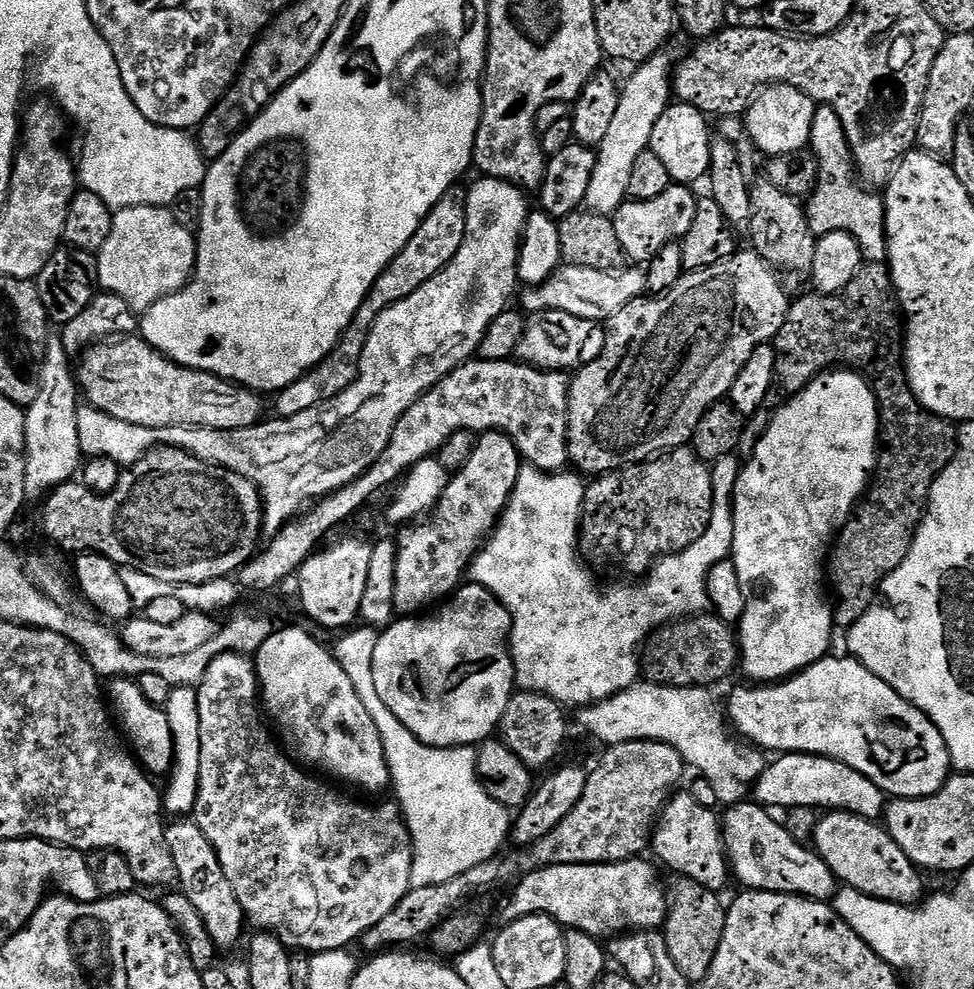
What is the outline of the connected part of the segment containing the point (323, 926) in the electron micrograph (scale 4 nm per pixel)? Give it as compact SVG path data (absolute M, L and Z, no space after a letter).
M224 652L221 656L216 657L210 664L205 678L198 685L199 698L199 714L200 714L200 785L198 786L198 798L194 809L194 819L206 834L206 838L210 838L210 842L214 846L214 850L218 854L218 860L222 862L222 870L226 874L226 882L230 882L230 886L234 886L234 894L238 898L238 902L242 906L247 923L254 926L253 929L259 930L261 933L272 933L281 940L289 950L299 950L315 954L317 952L335 952L344 950L349 947L351 940L359 941L366 930L370 930L378 922L382 922L382 918L386 918L386 914L390 914L390 910L394 910L394 906L398 906L398 902L402 902L402 898L408 893L409 888L413 887L412 883L412 836L408 833L408 826L404 822L404 814L399 803L392 804L359 804L356 800L347 800L340 792L335 792L332 788L323 788L316 780L311 780L298 765L292 764L292 760L276 745L274 737L268 733L268 728L264 725L264 720L260 717L262 714L261 686L257 679L256 665L247 655L240 655L237 652Z

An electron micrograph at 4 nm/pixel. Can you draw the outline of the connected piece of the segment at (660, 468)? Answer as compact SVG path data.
M688 446L673 448L671 452L645 460L642 464L607 473L593 479L591 483L587 485L586 503L582 509L583 515L588 515L588 521L582 527L583 551L589 561L617 564L636 576L643 577L651 572L663 557L687 552L694 542L704 537L708 523L712 520L712 468Z

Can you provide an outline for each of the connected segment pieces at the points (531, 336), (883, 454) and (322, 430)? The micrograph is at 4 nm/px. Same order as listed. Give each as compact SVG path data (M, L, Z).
M549 312L527 325L518 353L523 363L545 372L568 372L594 362L608 341L608 333L595 320L578 318L565 312Z
M865 263L856 277L835 296L811 295L791 301L786 322L774 341L781 386L788 394L795 394L804 391L825 370L837 366L848 370L868 368L867 375L874 381L877 402L872 468L868 468L868 476L864 476L864 484L860 484L861 498L830 552L830 584L836 587L836 596L840 599L838 620L844 626L850 626L862 618L864 611L877 599L881 581L907 558L916 530L922 523L932 484L957 451L958 436L955 431L952 433L953 425L949 421L926 411L908 387L901 357L900 360L896 357L895 340L899 334L901 337L902 320L898 300L894 295L892 273L887 263Z
M480 178L480 181L473 186L469 192L466 192L466 203L468 205L468 226L467 236L464 239L458 254L454 256L452 261L444 267L439 274L430 282L426 282L418 290L414 290L414 294L410 294L405 300L399 300L397 304L392 304L385 312L381 312L377 316L376 321L372 323L372 331L368 333L368 340L364 344L364 354L360 357L360 372L356 376L356 381L351 384L349 388L344 390L342 394L338 394L333 400L328 401L315 413L316 424L312 424L304 432L304 437L300 440L300 448L292 448L288 452L288 456L292 461L289 462L284 457L284 447L287 446L288 440L292 440L300 432L301 417L289 416L287 418L272 418L272 421L261 422L250 426L249 428L239 428L238 430L218 430L217 428L151 428L150 426L134 426L130 422L122 422L118 418L114 418L109 412L103 412L91 406L77 407L76 413L78 414L78 438L80 439L80 451L85 457L91 458L93 456L102 456L105 460L113 460L122 466L131 466L137 464L139 460L144 459L149 452L163 446L165 448L181 448L187 452L192 452L199 460L204 460L209 466L217 468L225 468L231 472L242 474L246 478L250 478L256 483L257 488L260 490L260 495L264 501L264 527L263 531L270 534L269 537L275 538L288 527L289 523L295 521L298 512L295 508L303 509L307 502L308 496L316 496L315 498L327 498L333 492L338 492L342 488L347 488L348 485L353 484L358 477L366 474L368 470L376 462L378 462L386 449L390 446L392 435L397 426L400 425L400 419L405 416L410 408L414 406L416 400L420 399L424 393L430 391L432 387L444 379L448 373L453 372L454 369L459 368L462 364L467 364L469 360L473 359L480 351L480 344L484 341L484 336L487 334L488 327L504 312L509 311L512 300L512 295L516 292L516 284L518 285L518 273L516 271L516 264L520 260L520 241L524 234L524 226L528 223L530 215L530 207L528 208L528 200L522 193L516 189L515 183L507 180L494 180L491 178Z

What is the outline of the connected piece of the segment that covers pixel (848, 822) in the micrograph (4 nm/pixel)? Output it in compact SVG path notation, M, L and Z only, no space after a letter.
M829 811L819 817L816 826L814 835L815 855L821 856L836 875L837 881L843 882L849 888L857 888L862 894L873 896L879 900L889 900L892 904L915 905L925 895L924 880L920 877L923 876L921 869L912 864L910 858L906 858L902 846L898 846L898 842L894 842L894 838L888 833L887 827L880 825L879 828L878 825L880 824L875 819L856 816L852 812Z

